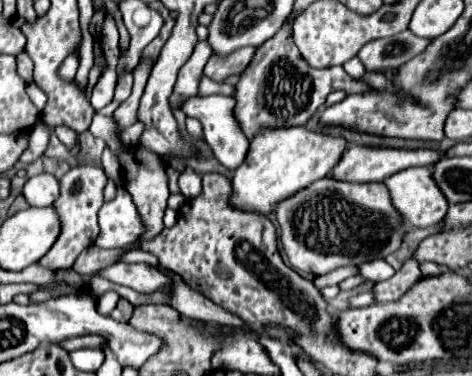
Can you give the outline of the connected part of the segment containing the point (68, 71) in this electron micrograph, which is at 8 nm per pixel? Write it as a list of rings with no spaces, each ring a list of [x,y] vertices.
[[[71,52],[71,54],[63,60],[63,64],[61,64],[61,68],[59,68],[61,80],[71,82],[71,80],[75,78],[75,74],[77,74],[77,68],[79,68],[79,54],[77,54],[77,52]]]

